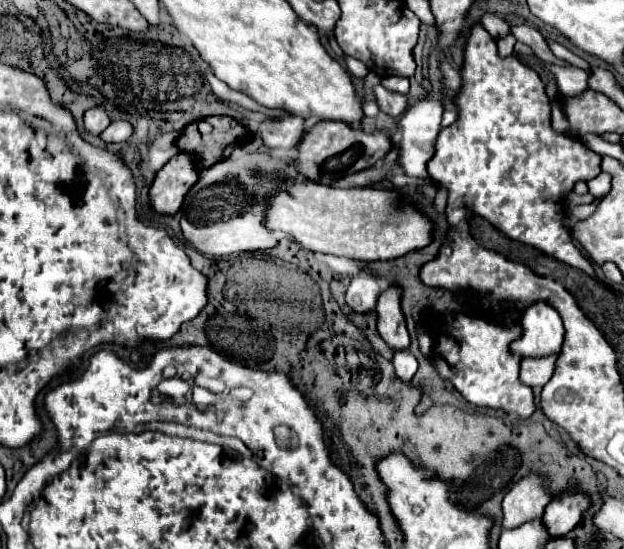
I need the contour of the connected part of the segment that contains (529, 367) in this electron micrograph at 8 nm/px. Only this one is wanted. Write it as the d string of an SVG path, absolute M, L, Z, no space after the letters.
M557 354L545 358L523 358L521 362L521 382L527 386L545 386L555 372Z

